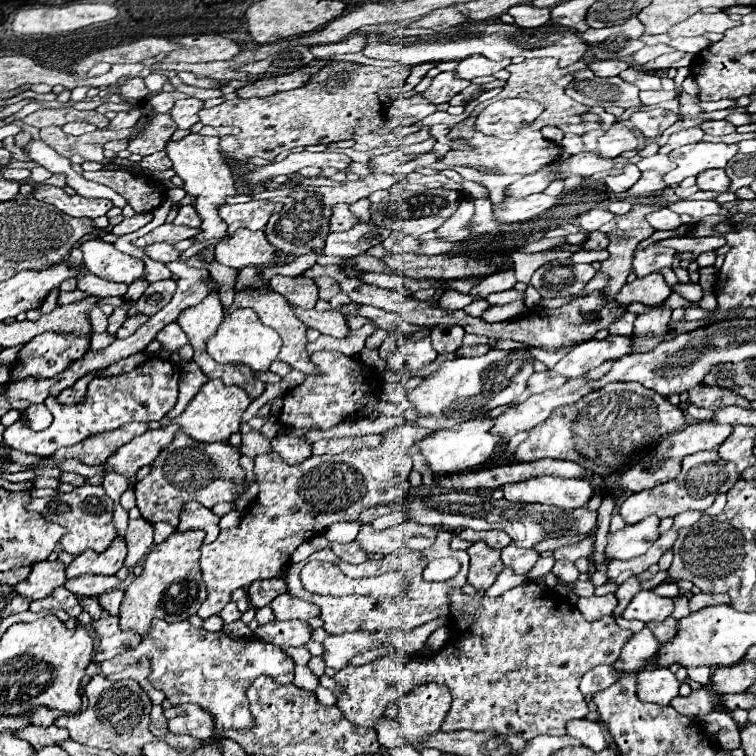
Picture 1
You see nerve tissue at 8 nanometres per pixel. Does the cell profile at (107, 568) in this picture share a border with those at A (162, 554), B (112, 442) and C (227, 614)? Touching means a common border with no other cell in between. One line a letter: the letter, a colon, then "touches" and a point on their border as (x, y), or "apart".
A: apart
B: apart
C: apart

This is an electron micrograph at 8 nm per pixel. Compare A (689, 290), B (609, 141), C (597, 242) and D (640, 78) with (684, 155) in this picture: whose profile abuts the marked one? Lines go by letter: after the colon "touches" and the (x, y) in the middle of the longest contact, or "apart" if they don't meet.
A: apart
B: apart
C: apart
D: apart

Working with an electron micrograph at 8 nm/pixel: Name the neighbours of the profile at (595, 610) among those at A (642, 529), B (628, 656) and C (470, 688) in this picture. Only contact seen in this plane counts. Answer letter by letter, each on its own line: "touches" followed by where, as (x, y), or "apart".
A: apart
B: apart
C: touches (588, 619)

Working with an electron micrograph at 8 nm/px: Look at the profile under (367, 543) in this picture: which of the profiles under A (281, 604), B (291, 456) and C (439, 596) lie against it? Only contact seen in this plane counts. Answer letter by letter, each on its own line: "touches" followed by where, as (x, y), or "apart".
A: apart
B: apart
C: touches (394, 550)

